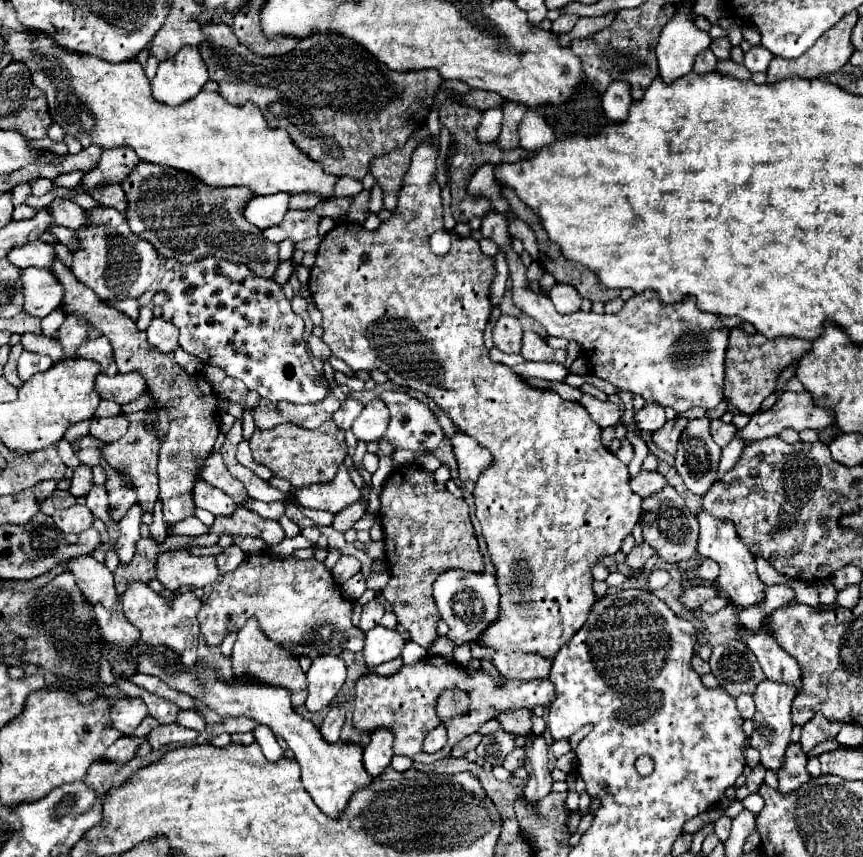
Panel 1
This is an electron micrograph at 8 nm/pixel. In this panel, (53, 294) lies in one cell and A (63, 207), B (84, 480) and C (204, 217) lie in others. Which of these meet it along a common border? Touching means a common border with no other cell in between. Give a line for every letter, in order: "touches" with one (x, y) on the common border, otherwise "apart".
A: apart
B: apart
C: apart

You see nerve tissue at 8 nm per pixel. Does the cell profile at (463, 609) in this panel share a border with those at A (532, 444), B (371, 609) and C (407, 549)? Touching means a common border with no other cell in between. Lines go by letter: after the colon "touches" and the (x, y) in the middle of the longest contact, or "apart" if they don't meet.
A: touches (498, 606)
B: apart
C: touches (435, 578)

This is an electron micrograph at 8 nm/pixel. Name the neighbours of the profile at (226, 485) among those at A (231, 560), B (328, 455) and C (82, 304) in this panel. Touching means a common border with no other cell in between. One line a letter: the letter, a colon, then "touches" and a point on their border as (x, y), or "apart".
A: apart
B: apart
C: touches (200, 462)

